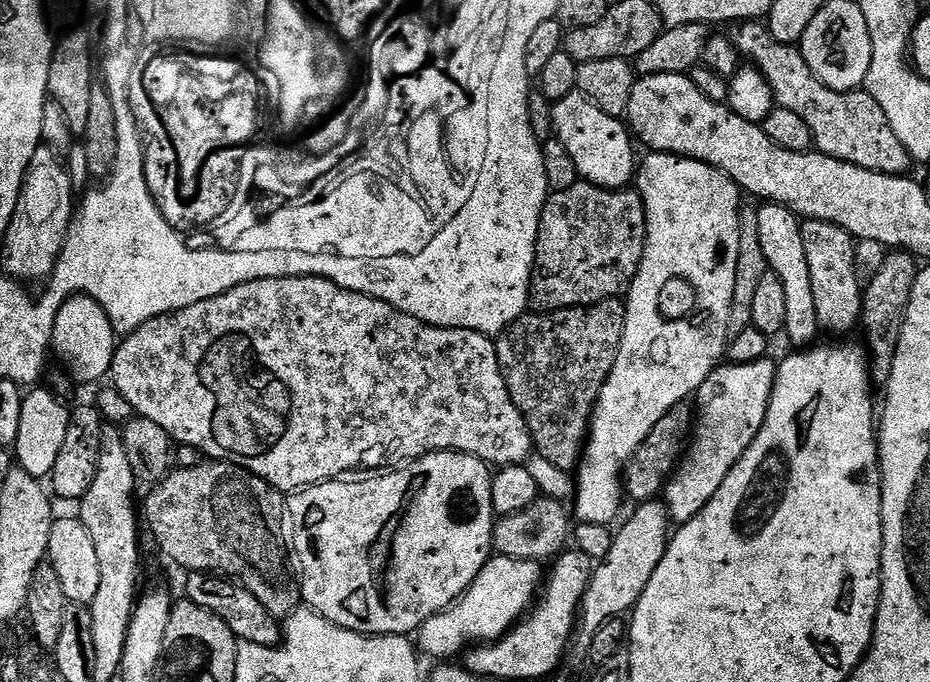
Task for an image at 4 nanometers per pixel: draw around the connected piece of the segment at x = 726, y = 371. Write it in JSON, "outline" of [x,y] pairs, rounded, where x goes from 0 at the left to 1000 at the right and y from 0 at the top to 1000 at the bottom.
{"outline":[[[823,525],[805,534],[780,532],[755,560],[746,582],[751,603],[746,610],[742,655],[727,682],[727,691],[712,723],[719,758],[728,770],[742,765],[742,760],[746,760],[746,754],[772,724],[772,713],[781,707],[781,695],[789,689],[794,672],[802,666],[806,648],[811,648],[815,630],[819,630],[834,559],[834,534],[828,529]]]}

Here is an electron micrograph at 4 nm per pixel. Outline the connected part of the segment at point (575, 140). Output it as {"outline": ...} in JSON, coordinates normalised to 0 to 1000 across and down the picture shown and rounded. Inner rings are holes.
{"outline":[[[620,133],[597,148],[592,158],[597,204],[602,205],[613,232],[617,232],[625,265],[644,276],[673,276],[681,268],[686,252],[686,229],[680,224],[682,205],[670,174],[643,161],[639,150]]]}

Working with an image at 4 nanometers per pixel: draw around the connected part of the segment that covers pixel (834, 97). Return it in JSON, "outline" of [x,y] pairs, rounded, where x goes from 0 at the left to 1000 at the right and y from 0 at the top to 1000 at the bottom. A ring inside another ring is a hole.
{"outline":[[[800,32],[792,41],[796,43],[792,44],[791,53],[789,51],[789,63],[796,82],[800,85],[805,82],[803,87],[823,111],[828,132],[831,133],[833,151],[845,161],[854,161],[854,167],[858,167],[858,173],[862,173],[867,179],[867,185],[871,185],[876,221],[888,226],[892,232],[901,232],[905,238],[914,238],[918,243],[927,243],[931,249],[940,249],[958,258],[975,254],[976,245],[982,245],[981,229],[974,220],[974,214],[970,214],[970,208],[966,208],[966,196],[961,196],[957,179],[953,179],[953,167],[948,167],[948,155],[944,155],[944,150],[940,150],[935,136],[931,132],[902,135],[888,126],[878,114],[875,103],[871,103],[859,69],[856,65],[837,62],[837,57],[829,50],[825,34]]]}

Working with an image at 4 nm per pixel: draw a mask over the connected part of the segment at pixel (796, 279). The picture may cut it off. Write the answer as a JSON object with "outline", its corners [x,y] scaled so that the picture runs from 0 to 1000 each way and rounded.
{"outline":[[[822,296],[815,305],[815,349],[819,353],[819,372],[824,372],[829,399],[837,402],[845,430],[845,478],[842,491],[856,513],[865,513],[878,503],[877,491],[884,482],[880,455],[875,450],[875,431],[871,415],[871,394],[867,384],[867,361],[862,361],[862,323],[845,302]]]}

